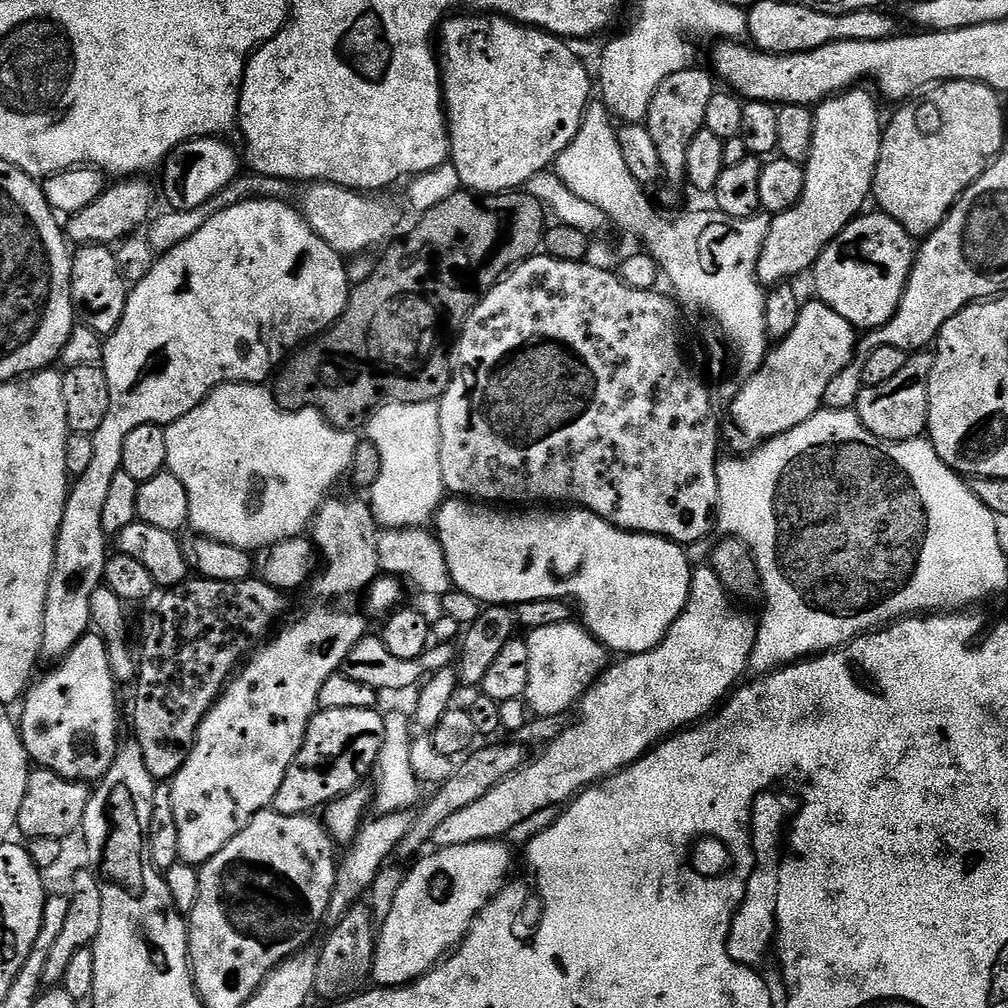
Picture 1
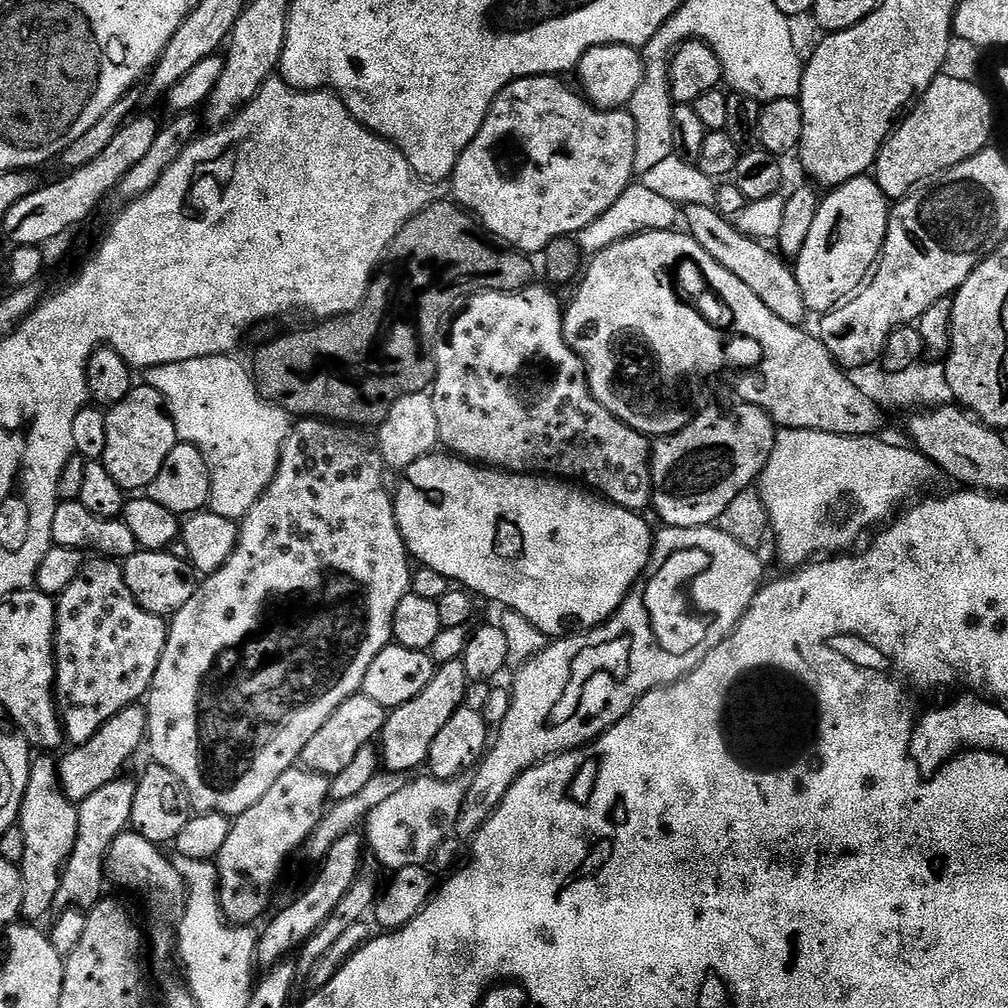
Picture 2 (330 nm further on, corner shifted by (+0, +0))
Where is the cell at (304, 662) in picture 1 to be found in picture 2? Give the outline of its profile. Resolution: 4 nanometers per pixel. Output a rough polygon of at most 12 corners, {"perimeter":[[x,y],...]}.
{"perimeter":[[300,418],[146,748],[235,818],[393,643],[375,435]]}

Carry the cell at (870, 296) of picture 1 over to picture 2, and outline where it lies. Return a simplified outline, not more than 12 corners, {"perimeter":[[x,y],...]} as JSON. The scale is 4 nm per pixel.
{"perimeter":[[871,175],[820,201],[794,260],[812,314],[860,291],[890,201]]}

